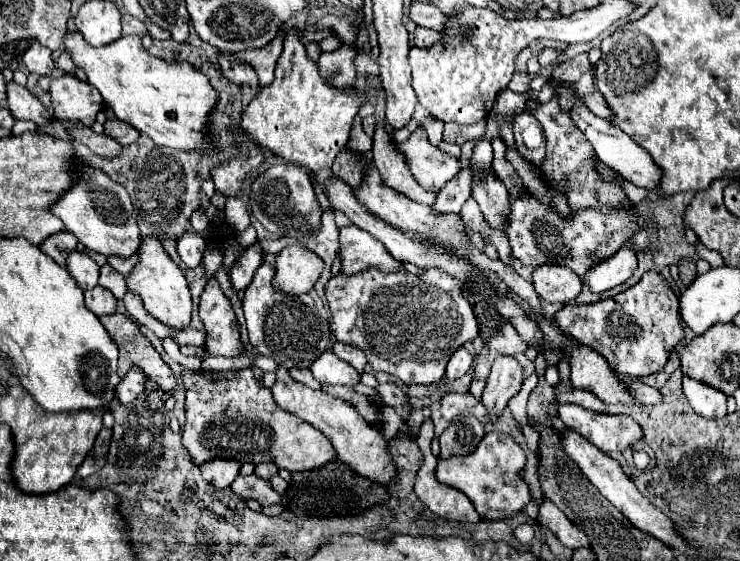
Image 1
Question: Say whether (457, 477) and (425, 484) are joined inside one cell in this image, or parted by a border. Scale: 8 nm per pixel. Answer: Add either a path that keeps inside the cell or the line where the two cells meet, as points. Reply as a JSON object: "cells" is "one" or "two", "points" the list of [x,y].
{"cells":"two","points":[[438,458],[435,478],[438,478],[439,482],[447,486],[452,486],[464,492],[475,505],[477,512],[482,516],[482,521]]}

